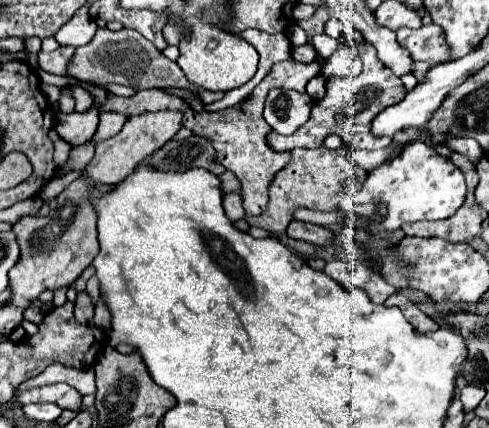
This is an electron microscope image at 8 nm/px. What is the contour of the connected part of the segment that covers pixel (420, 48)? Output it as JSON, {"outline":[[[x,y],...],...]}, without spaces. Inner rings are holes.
{"outline":[[[423,25],[419,29],[399,29],[397,43],[411,53],[413,59],[443,63],[447,61],[447,43],[437,25]]]}

